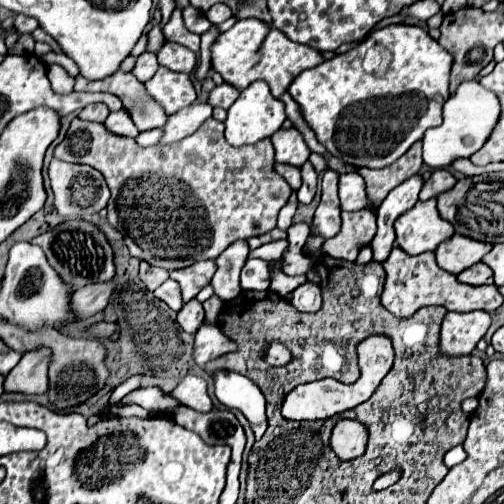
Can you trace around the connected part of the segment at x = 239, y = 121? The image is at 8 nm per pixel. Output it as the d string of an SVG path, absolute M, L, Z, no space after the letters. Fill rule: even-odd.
M254 81L246 89L242 89L240 97L228 109L228 117L224 121L224 125L226 125L226 139L234 147L252 145L252 143L260 141L260 139L270 137L272 133L276 133L282 127L284 119L286 119L284 103L270 93L270 87L264 81Z

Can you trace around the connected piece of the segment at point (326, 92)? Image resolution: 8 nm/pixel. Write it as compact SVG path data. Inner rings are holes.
M396 23L376 29L348 53L302 71L288 87L288 93L302 107L306 123L332 157L354 167L378 169L394 163L412 143L424 137L426 129L442 123L442 105L450 97L450 67L452 53L432 39L426 29ZM376 45L392 53L390 65L378 75L362 67L368 49Z

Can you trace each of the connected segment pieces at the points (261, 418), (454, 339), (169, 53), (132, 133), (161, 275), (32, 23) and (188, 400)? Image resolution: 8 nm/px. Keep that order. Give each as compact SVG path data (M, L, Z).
M218 371L214 377L216 383L216 397L222 405L228 409L242 411L250 423L264 423L266 417L266 401L262 391L252 383L252 379L230 373L230 371Z
M486 311L470 313L446 313L440 329L438 353L446 357L470 355L476 349L476 343L488 331L492 319Z
M164 43L164 47L158 51L158 63L172 71L192 75L198 61L196 53L192 53L188 47L180 43Z
M120 109L120 111L112 111L108 115L108 119L104 121L106 129L116 133L116 135L128 135L128 137L136 137L140 131L136 131L136 125L132 123L132 117L128 115L128 111Z
M140 263L140 279L146 285L148 291L154 291L156 287L160 287L166 279L168 279L168 271L164 271L162 267L154 267L150 263Z
M16 15L14 27L16 27L20 33L32 33L32 31L38 27L38 23L36 23L36 19L32 19L32 17L28 17L28 15Z
M186 375L180 385L172 391L172 395L186 407L192 407L196 411L212 411L214 403L208 397L206 381L196 375Z

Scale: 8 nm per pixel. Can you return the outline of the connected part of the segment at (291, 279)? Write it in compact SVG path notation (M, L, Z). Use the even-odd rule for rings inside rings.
M274 272L271 279L270 289L278 293L281 297L285 297L292 292L296 287L302 285L307 281L305 275L287 276L284 273Z

